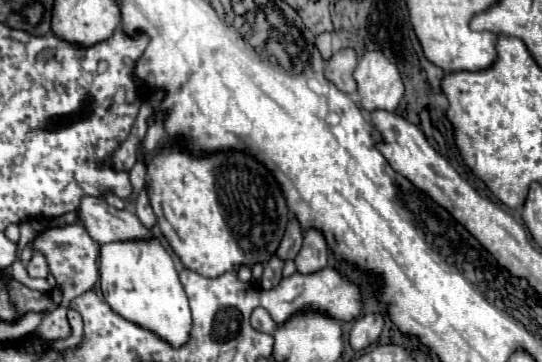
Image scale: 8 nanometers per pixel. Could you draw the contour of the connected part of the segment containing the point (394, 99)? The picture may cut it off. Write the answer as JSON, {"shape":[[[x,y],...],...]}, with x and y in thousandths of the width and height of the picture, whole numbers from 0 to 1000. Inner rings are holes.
{"shape":[[[677,141],[670,152],[655,191],[655,224],[677,307],[729,307],[747,257],[736,185],[707,141]]]}

